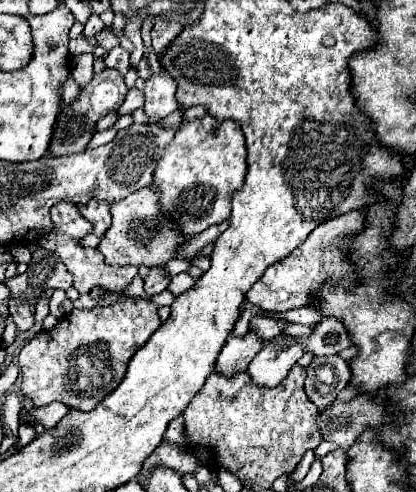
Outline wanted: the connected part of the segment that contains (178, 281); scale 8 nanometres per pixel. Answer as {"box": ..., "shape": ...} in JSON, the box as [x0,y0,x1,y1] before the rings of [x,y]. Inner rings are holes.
{"box":[168,272,194,296],"shape":[[[182,272],[182,274],[176,274],[176,276],[172,278],[172,282],[170,282],[168,288],[174,292],[174,296],[178,296],[178,294],[190,290],[192,284],[194,284],[194,278],[192,278],[188,272]]]}

